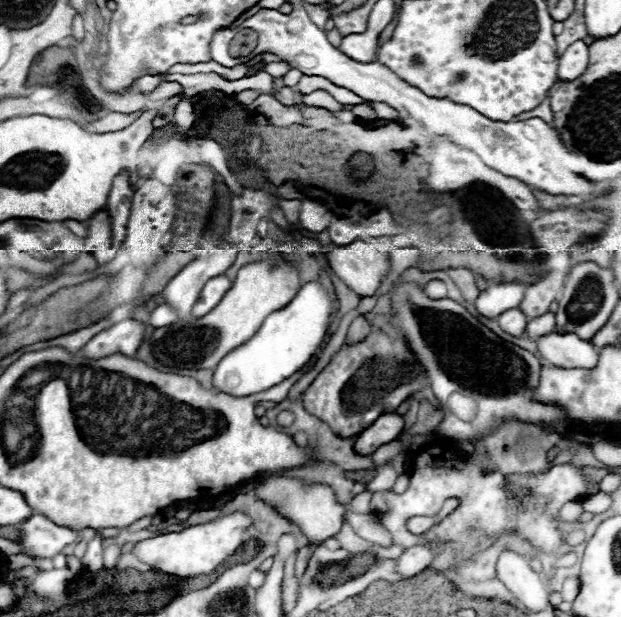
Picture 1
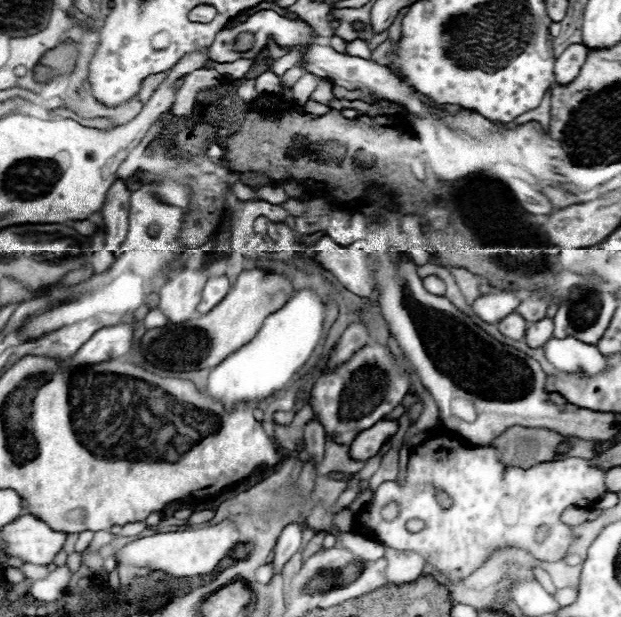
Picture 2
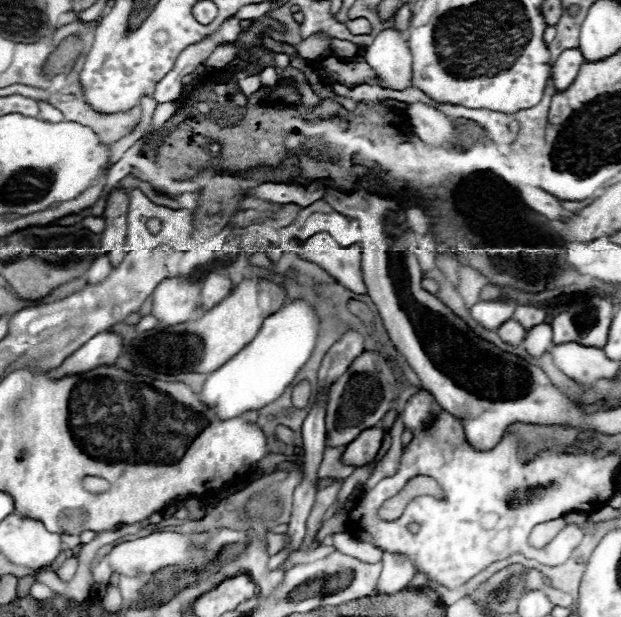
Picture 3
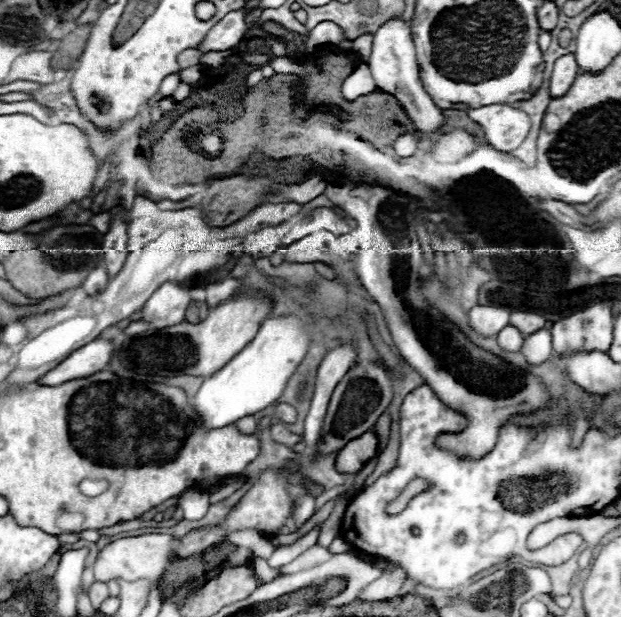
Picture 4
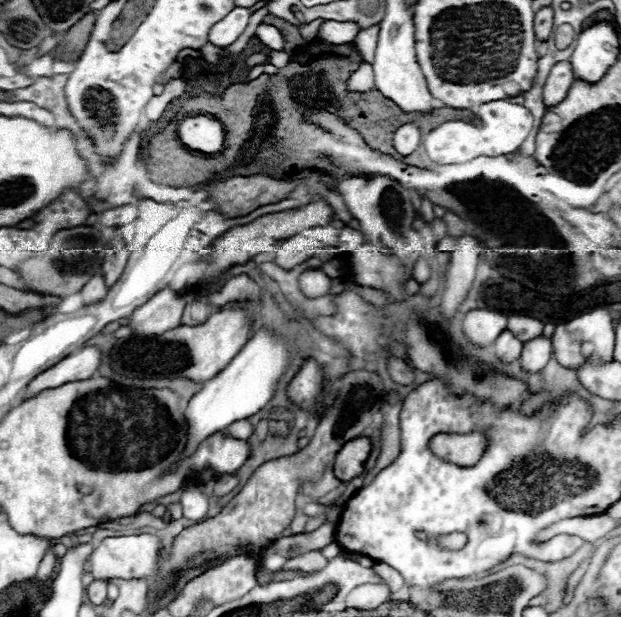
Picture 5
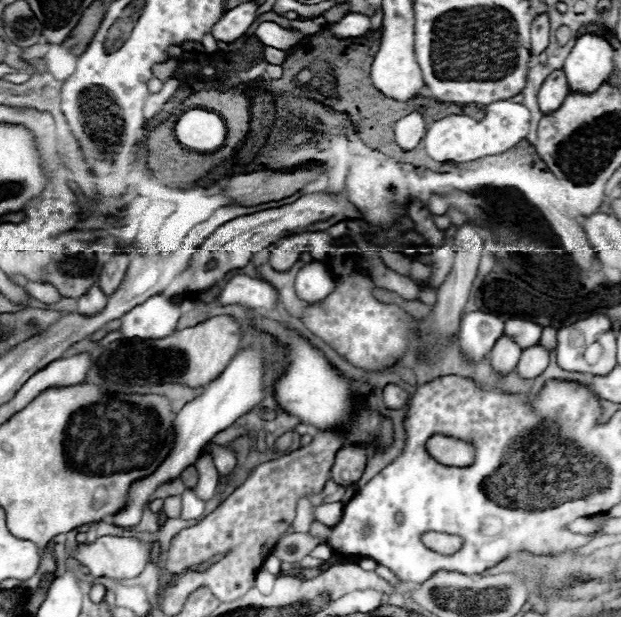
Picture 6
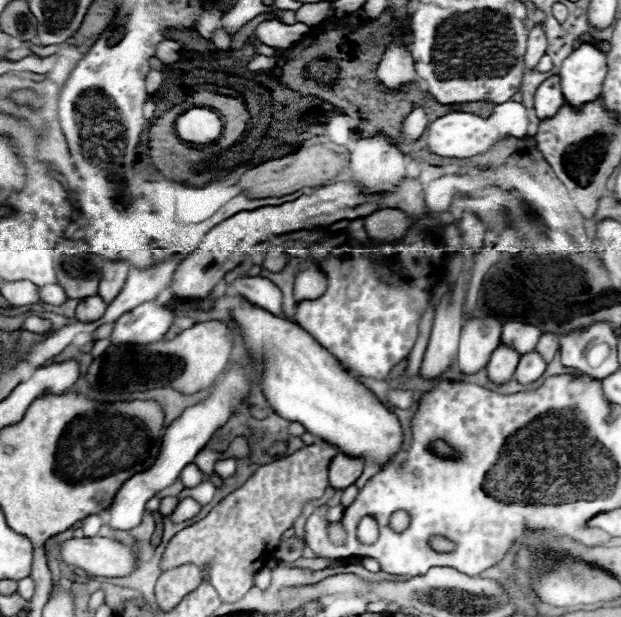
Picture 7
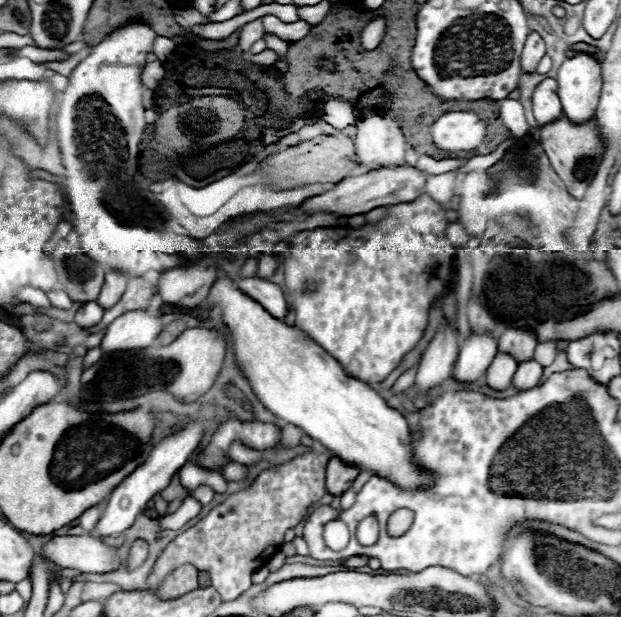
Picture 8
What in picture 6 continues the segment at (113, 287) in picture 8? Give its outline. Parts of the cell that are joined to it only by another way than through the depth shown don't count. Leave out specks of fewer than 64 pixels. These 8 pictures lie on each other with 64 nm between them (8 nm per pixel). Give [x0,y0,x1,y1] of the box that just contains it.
[98,252,130,296]

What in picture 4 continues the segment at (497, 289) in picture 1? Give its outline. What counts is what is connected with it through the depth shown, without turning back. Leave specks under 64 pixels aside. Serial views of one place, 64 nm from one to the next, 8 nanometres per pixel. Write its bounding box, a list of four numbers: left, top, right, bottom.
[468,306,512,338]

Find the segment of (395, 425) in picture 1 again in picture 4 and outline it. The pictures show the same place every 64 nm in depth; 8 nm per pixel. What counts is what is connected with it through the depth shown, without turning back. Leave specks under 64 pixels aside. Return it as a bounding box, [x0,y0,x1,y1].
[336,432,378,474]

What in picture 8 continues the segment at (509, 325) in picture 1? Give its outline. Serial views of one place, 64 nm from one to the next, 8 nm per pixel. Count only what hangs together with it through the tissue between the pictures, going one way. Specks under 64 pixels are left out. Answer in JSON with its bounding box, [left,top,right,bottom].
[486,354,518,390]

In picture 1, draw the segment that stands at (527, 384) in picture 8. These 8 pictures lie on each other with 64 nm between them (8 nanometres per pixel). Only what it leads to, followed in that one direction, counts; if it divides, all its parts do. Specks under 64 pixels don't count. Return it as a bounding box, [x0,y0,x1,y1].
[526,312,554,340]

